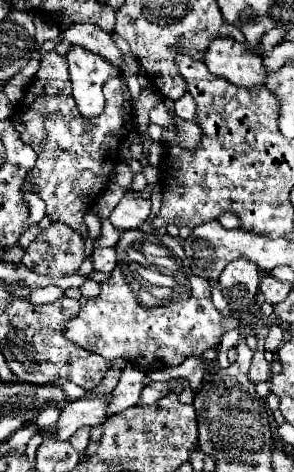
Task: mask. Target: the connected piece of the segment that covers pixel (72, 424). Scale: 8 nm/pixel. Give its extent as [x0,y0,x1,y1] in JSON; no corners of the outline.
[57,395,111,439]

